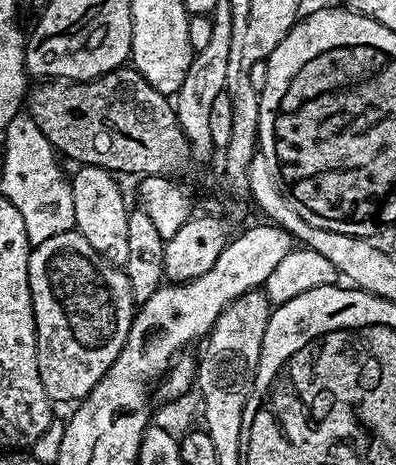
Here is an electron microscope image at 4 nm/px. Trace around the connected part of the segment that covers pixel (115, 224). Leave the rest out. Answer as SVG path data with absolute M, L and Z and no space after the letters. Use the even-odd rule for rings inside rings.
M91 164L79 167L78 173L70 180L70 189L74 199L74 223L73 227L84 238L88 238L88 246L96 250L109 263L115 266L124 266L128 262L128 218L131 209L126 208L126 200L122 197L122 188L117 184L115 173L107 168L97 168Z

